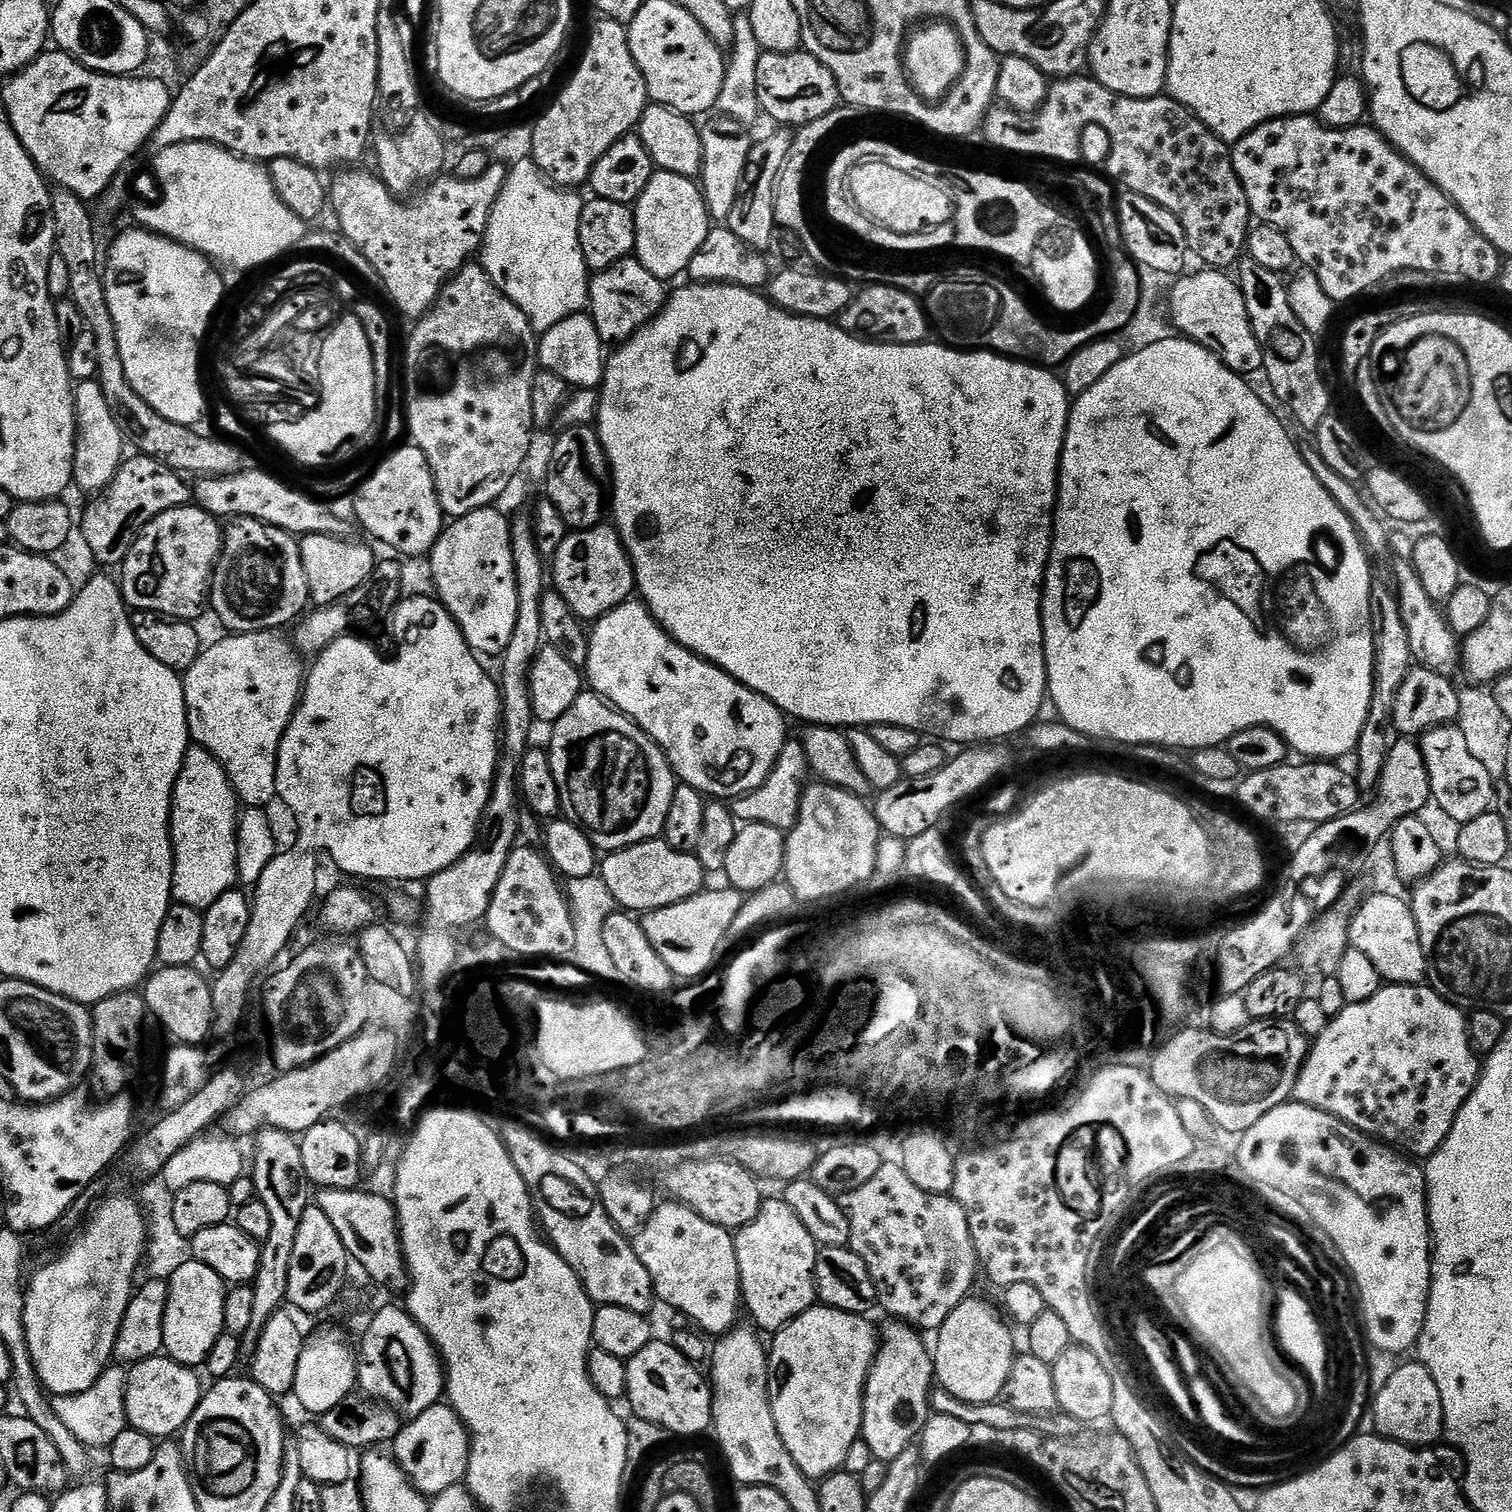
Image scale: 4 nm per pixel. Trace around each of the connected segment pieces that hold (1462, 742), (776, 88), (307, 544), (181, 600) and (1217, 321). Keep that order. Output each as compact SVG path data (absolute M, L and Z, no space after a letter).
M1444 725L1430 732L1426 732L1420 738L1419 745L1423 752L1423 758L1426 759L1433 803L1438 804L1452 819L1463 825L1468 821L1474 820L1474 818L1478 818L1478 816L1493 807L1496 781L1490 777L1490 772L1486 766L1470 753L1470 748L1467 745L1466 738L1463 737L1459 725Z
M797 50L778 54L761 51L758 58L758 102L761 113L776 123L773 125L799 130L810 122L825 118L838 107L841 98L834 74L830 74L830 70L826 70L826 66L809 52Z
M302 536L300 557L306 570L308 599L313 605L333 604L351 592L360 592L363 584L373 579L378 567L378 556L375 556L364 544L355 544L352 538L339 536Z
M185 506L183 508L175 508L174 510L166 510L162 514L158 514L158 518L154 518L146 527L141 530L140 535L137 536L132 549L128 552L128 557L124 559L122 571L124 573L118 576L119 583L122 585L124 593L124 602L129 609L139 610L141 612L157 612L158 614L166 614L173 616L179 620L190 620L193 622L199 621L199 616L203 614L204 608L206 612L206 605L210 600L210 585L212 582L212 571L216 569L216 560L220 556L220 548L224 545L224 534L222 531L222 524L215 516L211 516L205 508L199 506Z
M1200 270L1193 276L1184 274L1172 284L1166 296L1168 302L1167 319L1171 327L1175 329L1181 337L1193 340L1195 344L1200 344L1206 350L1215 352L1220 361L1229 368L1231 372L1238 373L1239 376L1251 377L1251 372L1259 373L1263 369L1263 350L1258 344L1254 330L1251 328L1250 315L1246 312L1246 303L1240 293L1237 281L1224 270Z

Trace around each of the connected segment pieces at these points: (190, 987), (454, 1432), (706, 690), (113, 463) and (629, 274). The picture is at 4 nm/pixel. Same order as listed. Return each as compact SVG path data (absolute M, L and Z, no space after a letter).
M161 967L157 969L146 981L142 995L147 1002L148 1011L154 1020L158 1020L161 1026L173 1039L172 1042L182 1046L198 1046L204 1041L204 1036L208 1036L211 1024L211 985L208 980L204 980L197 972L196 968L189 967Z
M447 1403L435 1404L430 1406L430 1410L411 1417L396 1435L395 1448L396 1463L424 1496L431 1498L442 1494L442 1490L450 1490L450 1486L461 1483L467 1477L472 1442L460 1415Z
M639 599L627 600L624 604L619 604L617 608L612 608L599 620L591 625L588 632L588 666L586 669L586 680L591 691L602 697L605 702L612 705L618 712L623 712L628 719L634 721L647 736L664 752L664 757L668 759L668 764L676 774L676 779L681 784L694 786L694 790L703 792L708 798L735 798L744 796L750 790L756 790L762 786L774 768L774 762L778 760L778 754L782 754L782 746L786 739L784 733L784 723L786 717L779 708L776 708L765 696L750 690L742 682L738 682L730 674L726 674L718 666L714 666L708 660L703 660L701 656L695 656L690 650L686 650L678 642L674 642L672 637L665 632L664 627L652 617L650 610Z
M88 378L75 385L74 403L76 405L76 445L72 459L72 479L75 487L87 494L95 494L105 488L114 478L125 459L126 441L118 430L118 422L114 422L114 414L110 414L110 406L106 406L106 398L102 395L102 386L95 378Z
M635 258L614 262L606 270L595 273L588 286L588 308L598 334L606 346L619 346L629 340L643 324L648 324L664 309L665 281L660 280Z

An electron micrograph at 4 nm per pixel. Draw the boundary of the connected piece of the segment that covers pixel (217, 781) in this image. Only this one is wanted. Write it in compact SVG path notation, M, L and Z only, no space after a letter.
M190 746L178 774L178 782L172 791L172 898L175 903L209 908L222 898L222 894L233 891L238 884L238 842L236 821L240 819L242 805L236 798L226 770L206 749Z

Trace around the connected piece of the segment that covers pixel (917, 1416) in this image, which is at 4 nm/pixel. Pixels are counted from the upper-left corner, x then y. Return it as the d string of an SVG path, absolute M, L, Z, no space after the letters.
M888 1322L885 1328L878 1336L878 1347L876 1356L872 1359L872 1368L868 1372L868 1381L864 1383L864 1417L862 1418L862 1438L866 1442L866 1446L870 1446L873 1460L883 1460L891 1462L894 1458L898 1458L898 1454L902 1454L902 1450L913 1447L914 1441L919 1437L920 1432L924 1429L924 1423L928 1421L930 1415L930 1393L934 1387L934 1356L928 1348L924 1345L924 1340L919 1331L913 1328L912 1325L903 1322Z

